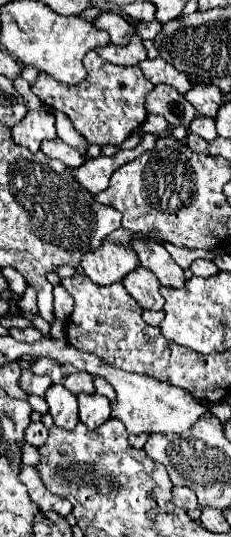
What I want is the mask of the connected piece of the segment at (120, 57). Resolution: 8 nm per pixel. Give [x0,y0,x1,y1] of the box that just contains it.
[97,36,147,66]

